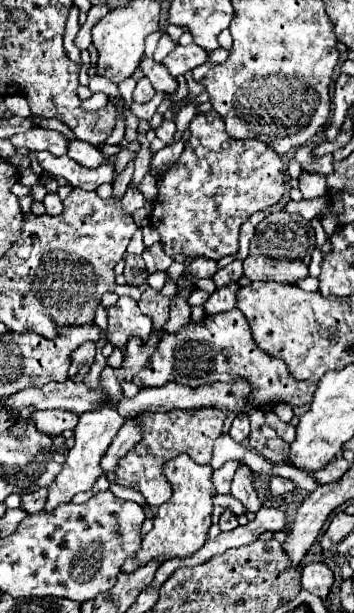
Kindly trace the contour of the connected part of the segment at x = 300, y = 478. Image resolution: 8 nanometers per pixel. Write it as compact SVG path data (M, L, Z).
M283 464L283 470L279 470L279 474L273 474L273 476L274 475L290 479L297 487L309 492L314 491L319 486L319 483L308 473L301 472L300 470L297 470L297 468L293 468L286 464Z

